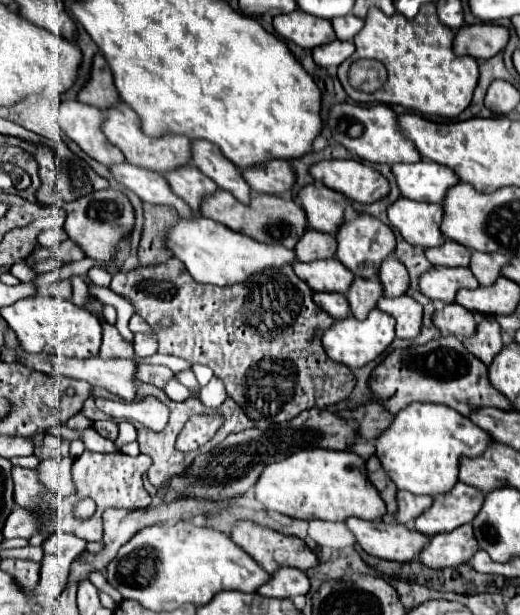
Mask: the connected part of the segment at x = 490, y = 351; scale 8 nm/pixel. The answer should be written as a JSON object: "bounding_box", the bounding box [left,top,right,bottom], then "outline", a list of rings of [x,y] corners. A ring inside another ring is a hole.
{"bounding_box":[463,319,503,365],"outline":[[[483,319],[477,327],[477,333],[469,339],[463,339],[465,349],[483,359],[485,365],[493,361],[493,357],[503,349],[501,341],[501,327],[495,319]]]}

